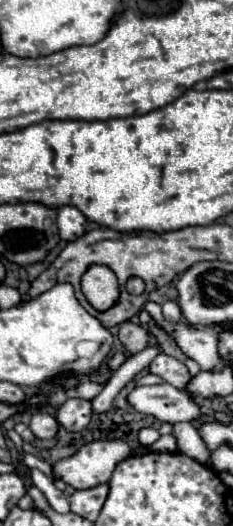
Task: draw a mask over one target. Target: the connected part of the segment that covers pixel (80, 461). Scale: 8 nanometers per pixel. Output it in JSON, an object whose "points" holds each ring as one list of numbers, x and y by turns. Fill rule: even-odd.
{"points":[[95,440,77,454,53,464,53,478,63,480,75,490,105,484,115,466,129,458,131,446,125,440]]}

